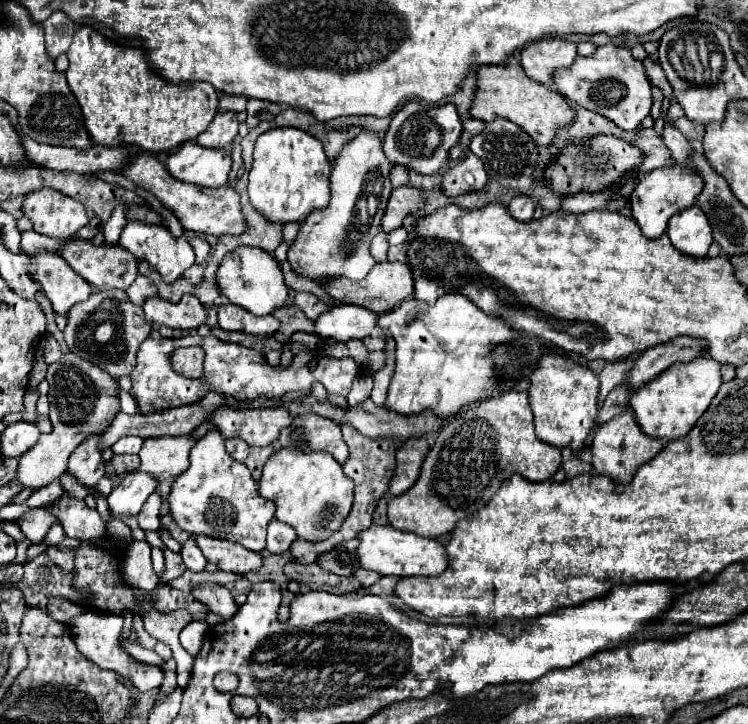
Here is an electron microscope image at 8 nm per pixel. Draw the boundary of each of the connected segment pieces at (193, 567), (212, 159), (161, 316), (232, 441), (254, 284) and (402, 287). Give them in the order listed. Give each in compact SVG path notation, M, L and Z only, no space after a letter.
M189 538L183 548L181 548L181 556L183 556L183 564L191 570L191 572L201 572L207 564L205 556L201 554L201 550L195 546L195 542Z
M183 142L179 148L165 154L163 164L171 172L171 176L181 182L217 188L227 184L231 156L227 154L227 150L209 150L193 142Z
M185 294L177 304L167 302L159 296L147 298L143 304L145 310L145 320L151 324L163 324L169 328L197 328L205 324L207 320L207 310L205 306L193 296Z
M229 438L225 440L225 446L227 446L227 452L239 462L245 462L245 458L249 456L249 444L241 438Z
M239 246L229 252L217 270L219 290L237 306L249 310L255 316L267 316L273 310L287 304L287 284L283 280L283 272L279 262L261 248Z
M381 262L381 264L375 264L375 268L371 268L367 278L363 278L361 282L353 282L339 276L331 280L323 280L321 290L327 292L339 304L357 304L377 314L383 314L395 308L401 300L407 300L413 296L413 276L411 276L411 268L405 262Z

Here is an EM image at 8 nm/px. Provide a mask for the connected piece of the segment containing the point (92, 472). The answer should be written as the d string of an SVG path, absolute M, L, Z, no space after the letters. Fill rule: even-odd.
M101 434L89 436L69 456L69 472L87 488L95 486L105 476L105 460L103 452L99 450L99 440Z

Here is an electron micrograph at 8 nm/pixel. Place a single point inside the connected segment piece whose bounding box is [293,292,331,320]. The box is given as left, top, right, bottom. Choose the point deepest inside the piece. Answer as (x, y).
(312, 306)

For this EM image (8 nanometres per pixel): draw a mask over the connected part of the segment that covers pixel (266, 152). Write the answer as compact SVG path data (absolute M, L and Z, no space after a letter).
M297 128L267 130L257 138L249 172L251 206L275 224L301 224L313 210L329 204L329 172L331 162L319 140Z

